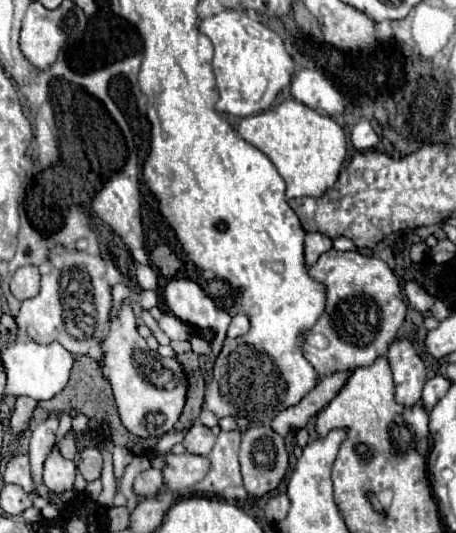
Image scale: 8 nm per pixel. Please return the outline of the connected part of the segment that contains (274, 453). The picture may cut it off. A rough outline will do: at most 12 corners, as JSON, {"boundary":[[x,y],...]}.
{"boundary":[[269,425],[243,433],[239,461],[247,493],[277,489],[289,465]]}

